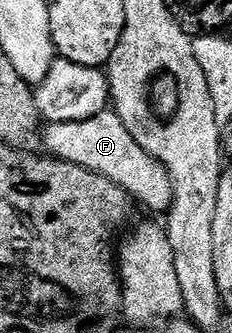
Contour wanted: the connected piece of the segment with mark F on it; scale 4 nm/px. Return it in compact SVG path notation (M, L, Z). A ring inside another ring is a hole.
M113 109L101 111L96 117L88 117L84 121L49 124L44 131L44 143L45 139L45 150L53 158L64 159L102 175L124 189L131 200L138 202L139 199L150 211L169 212L170 203L174 200L174 187L170 184L166 166L136 145L132 133L124 129L124 121L120 121Z

